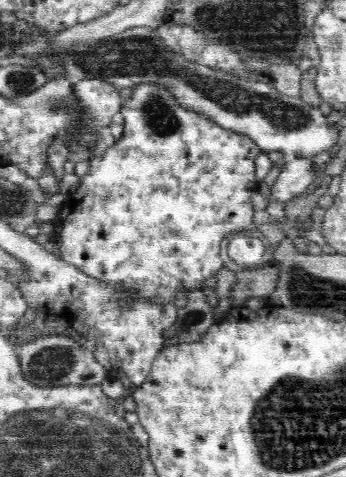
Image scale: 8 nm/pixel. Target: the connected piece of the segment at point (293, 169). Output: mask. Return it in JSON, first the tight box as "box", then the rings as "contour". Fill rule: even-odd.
{"box":[271,157,315,202],"contour":[[[288,157],[271,188],[271,198],[286,202],[300,196],[314,185],[315,172],[310,158]]]}

